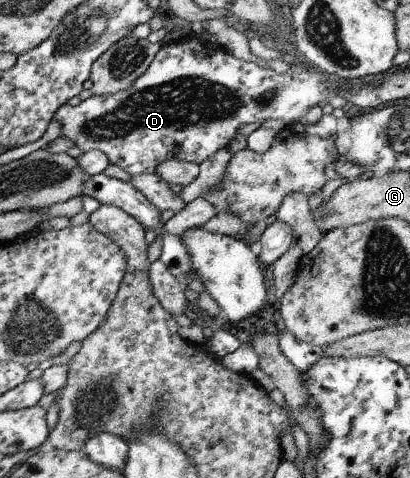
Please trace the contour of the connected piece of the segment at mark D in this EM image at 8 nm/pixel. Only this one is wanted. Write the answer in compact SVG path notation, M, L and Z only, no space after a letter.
M190 36L174 44L162 45L148 68L127 89L108 96L92 94L75 106L64 103L52 118L60 124L60 136L68 138L82 152L92 149L103 152L110 165L120 167L131 177L140 173L154 173L155 166L164 159L198 164L219 148L228 146L228 141L240 124L282 119L285 124L292 126L304 118L307 108L314 105L321 108L327 103L323 100L328 94L338 95L338 91L347 87L344 81L307 68L294 59L288 59L290 76L280 76L268 67L260 68L254 62L237 59L212 45L212 41L201 36Z

